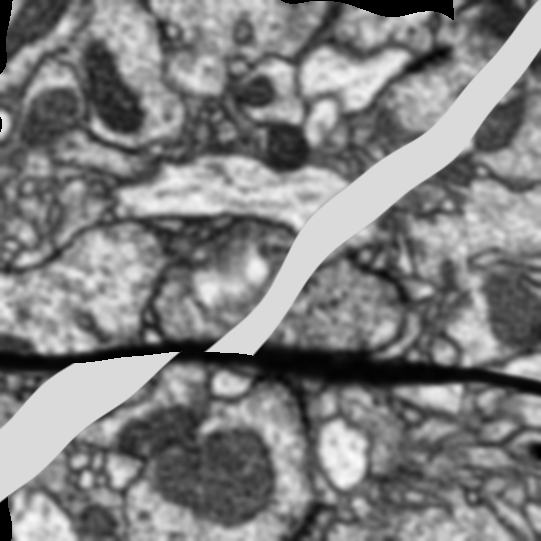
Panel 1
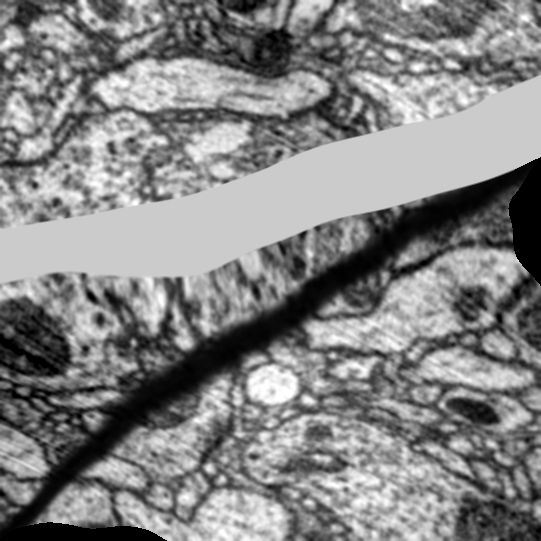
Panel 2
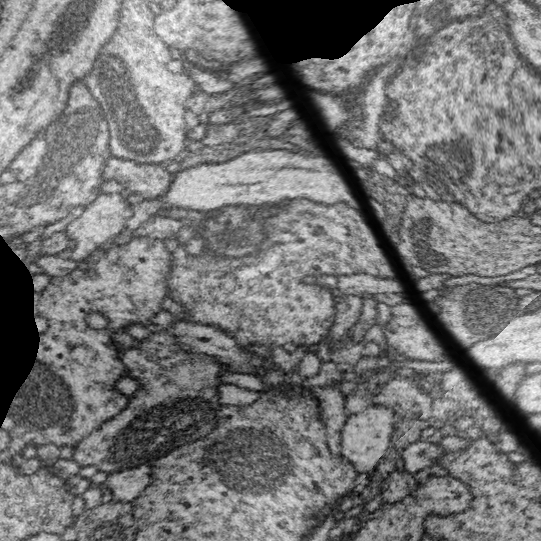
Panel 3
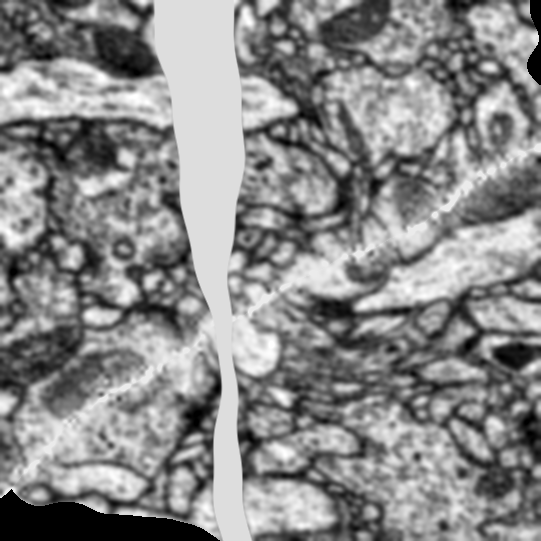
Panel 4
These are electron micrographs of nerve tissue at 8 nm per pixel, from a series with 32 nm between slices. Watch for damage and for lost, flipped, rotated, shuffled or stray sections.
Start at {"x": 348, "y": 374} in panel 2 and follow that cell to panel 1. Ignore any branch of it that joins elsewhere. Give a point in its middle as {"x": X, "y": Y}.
{"x": 432, "y": 430}

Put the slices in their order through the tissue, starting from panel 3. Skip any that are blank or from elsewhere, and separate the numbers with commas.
3, 4, 1, 2

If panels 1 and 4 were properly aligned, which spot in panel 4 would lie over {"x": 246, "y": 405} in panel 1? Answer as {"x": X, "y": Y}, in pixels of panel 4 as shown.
{"x": 119, "y": 329}

